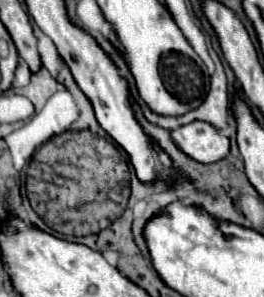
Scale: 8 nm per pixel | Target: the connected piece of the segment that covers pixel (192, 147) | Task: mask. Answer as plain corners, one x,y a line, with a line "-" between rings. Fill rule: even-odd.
194,120
186,126
180,126
170,132
174,142
186,152
190,158
202,164
224,160
230,154
230,140
218,132
208,122

